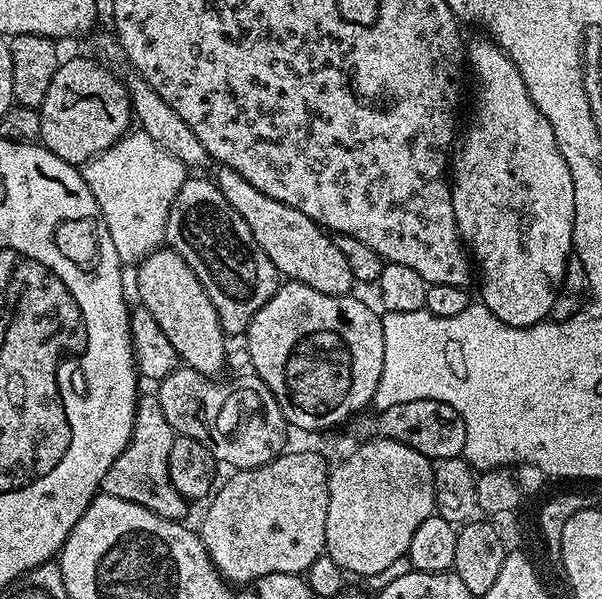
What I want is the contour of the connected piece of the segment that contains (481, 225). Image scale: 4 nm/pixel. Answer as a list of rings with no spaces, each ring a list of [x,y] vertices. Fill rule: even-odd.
[[[488,38],[482,40],[468,41],[467,44],[467,68],[473,71],[473,80],[477,83],[477,93],[474,94],[473,100],[477,105],[473,108],[473,121],[469,124],[469,133],[464,136],[459,144],[459,151],[455,156],[455,163],[451,168],[451,187],[453,190],[453,205],[455,206],[455,222],[457,223],[457,233],[461,235],[462,241],[467,245],[472,259],[481,267],[481,296],[480,303],[485,305],[499,322],[507,326],[516,328],[526,328],[532,324],[542,323],[549,316],[551,306],[555,298],[559,295],[559,289],[565,282],[565,271],[570,256],[574,255],[573,251],[573,227],[575,226],[575,182],[571,178],[571,170],[567,166],[567,158],[559,150],[559,142],[555,138],[553,124],[535,106],[515,62],[511,62],[503,49]]]

